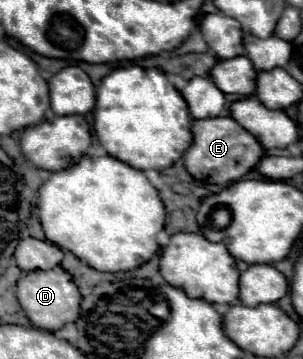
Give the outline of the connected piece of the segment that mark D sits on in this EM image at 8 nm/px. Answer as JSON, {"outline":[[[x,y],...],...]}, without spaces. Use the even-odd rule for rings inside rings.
{"outline":[[[60,266],[56,270],[34,270],[28,272],[20,282],[18,282],[18,302],[32,320],[36,328],[56,332],[62,326],[76,322],[80,316],[80,292],[78,286],[74,284],[72,276],[62,270]]]}

